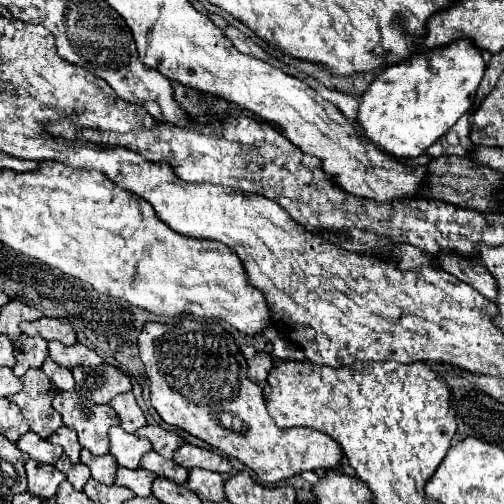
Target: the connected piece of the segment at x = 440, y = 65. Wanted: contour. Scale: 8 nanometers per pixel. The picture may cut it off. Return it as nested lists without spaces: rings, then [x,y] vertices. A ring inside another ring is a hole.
[[[454,40],[452,44],[448,44],[448,48],[432,48],[426,54],[416,52],[408,60],[386,66],[382,72],[378,72],[376,80],[362,94],[362,102],[358,108],[358,122],[362,124],[364,134],[376,146],[380,146],[380,150],[398,158],[420,156],[430,144],[434,144],[440,136],[444,136],[448,128],[452,128],[464,112],[472,108],[476,90],[484,76],[484,68],[486,64],[482,60],[482,54],[476,48],[476,44],[472,44],[472,40]]]

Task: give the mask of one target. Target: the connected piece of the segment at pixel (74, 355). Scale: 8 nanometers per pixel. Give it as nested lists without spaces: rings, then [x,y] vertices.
[[[48,342],[50,358],[60,366],[72,370],[74,366],[100,366],[104,360],[90,348],[76,342],[74,346],[64,346],[62,342]]]

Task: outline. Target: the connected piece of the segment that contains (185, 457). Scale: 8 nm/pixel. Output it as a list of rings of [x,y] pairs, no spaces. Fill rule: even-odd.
[[[182,444],[174,452],[174,462],[188,468],[188,470],[204,468],[204,470],[212,470],[212,472],[220,472],[220,474],[232,472],[228,458],[224,458],[222,454],[218,454],[214,450],[198,448],[198,446],[192,446],[192,444]]]

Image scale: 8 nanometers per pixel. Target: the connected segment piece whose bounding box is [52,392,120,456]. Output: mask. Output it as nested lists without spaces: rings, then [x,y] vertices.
[[[58,392],[52,408],[62,414],[64,426],[76,430],[82,448],[88,448],[96,456],[108,452],[108,430],[120,426],[120,418],[112,412],[112,406],[92,404],[76,392]]]

